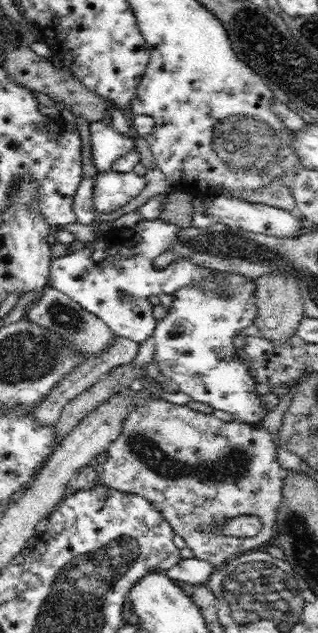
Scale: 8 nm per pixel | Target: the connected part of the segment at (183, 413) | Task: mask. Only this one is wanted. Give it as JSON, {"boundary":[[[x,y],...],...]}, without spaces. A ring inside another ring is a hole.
{"boundary":[[[163,398],[145,400],[131,409],[123,421],[123,431],[106,449],[107,462],[98,480],[117,491],[137,494],[148,499],[194,553],[194,558],[211,563],[213,568],[224,564],[239,553],[264,548],[273,542],[277,507],[283,499],[283,470],[278,461],[277,445],[263,425],[225,422],[211,415],[190,409],[188,405],[173,405]],[[247,514],[261,523],[261,530],[250,539],[241,539],[218,533],[213,527],[223,525],[225,519]]]}

